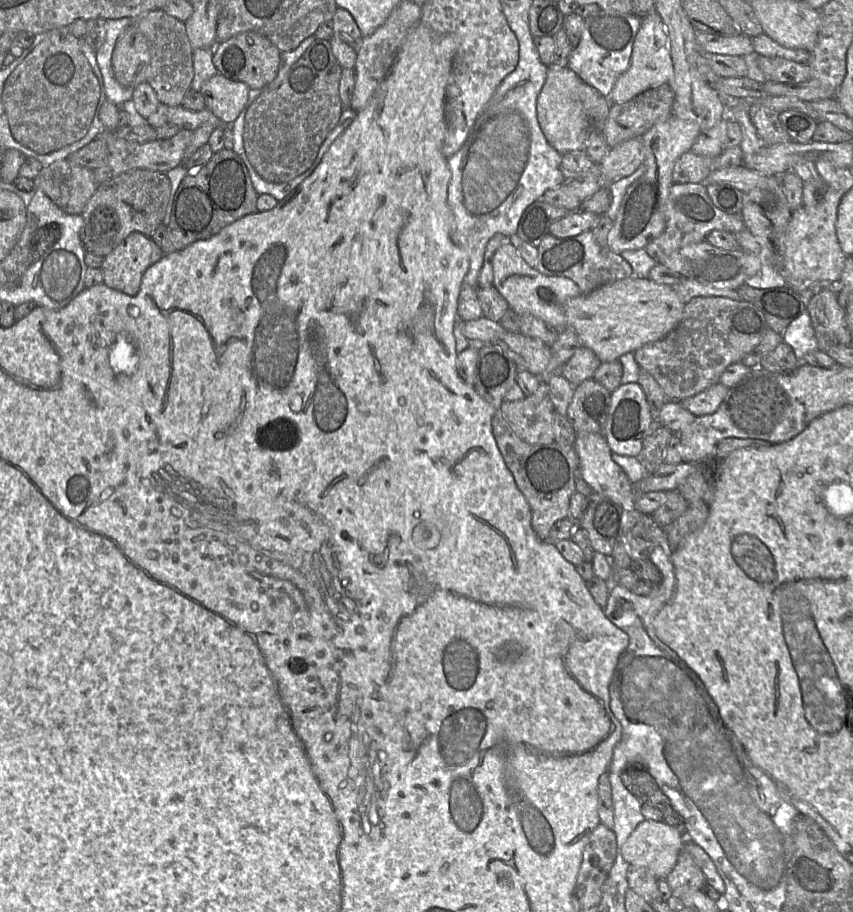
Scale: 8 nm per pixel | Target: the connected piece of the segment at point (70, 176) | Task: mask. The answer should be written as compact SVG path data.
M68 159L43 167L33 182L36 189L70 215L81 215L98 187L93 170L73 164Z

